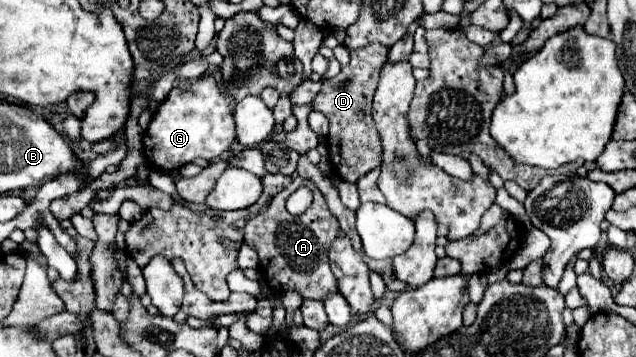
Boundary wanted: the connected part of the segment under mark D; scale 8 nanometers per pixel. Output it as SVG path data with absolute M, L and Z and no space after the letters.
M369 43L359 49L349 49L351 61L341 67L339 75L323 81L323 87L313 101L313 109L321 111L329 119L329 159L339 177L349 183L357 183L359 177L381 165L381 139L373 125L371 101L387 53L389 47L381 43Z

